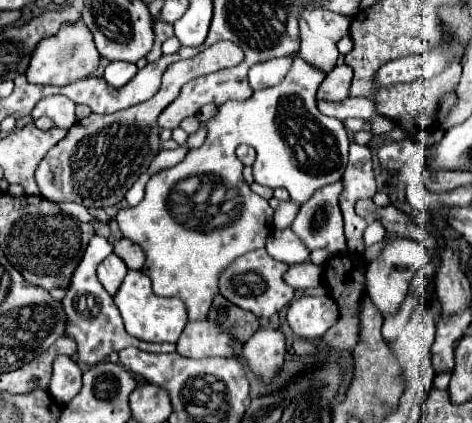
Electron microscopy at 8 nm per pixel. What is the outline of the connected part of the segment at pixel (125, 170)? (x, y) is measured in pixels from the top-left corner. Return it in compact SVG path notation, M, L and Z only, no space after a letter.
M223 41L203 49L187 61L183 59L171 63L171 67L167 67L167 71L163 73L161 89L149 101L113 115L91 113L89 117L81 119L39 163L35 179L41 195L49 201L73 201L83 207L117 205L159 151L159 113L179 95L185 83L197 79L199 75L215 71L217 63L213 67L205 67L205 59L215 57L223 57Z

